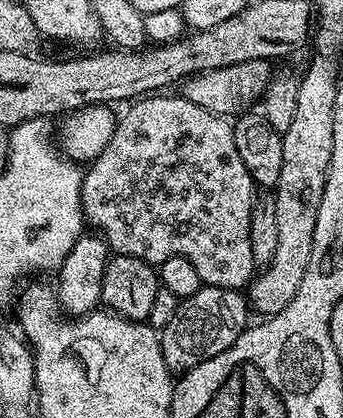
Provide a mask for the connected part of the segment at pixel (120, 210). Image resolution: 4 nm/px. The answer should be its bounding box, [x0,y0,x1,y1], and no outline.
[82,92,256,291]

